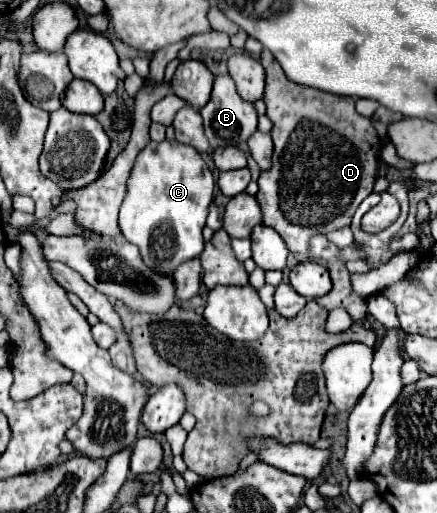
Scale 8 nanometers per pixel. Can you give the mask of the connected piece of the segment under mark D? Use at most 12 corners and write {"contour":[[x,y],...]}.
{"contour":[[262,50],[272,166],[262,224],[308,254],[374,192],[380,138],[354,98]]}

